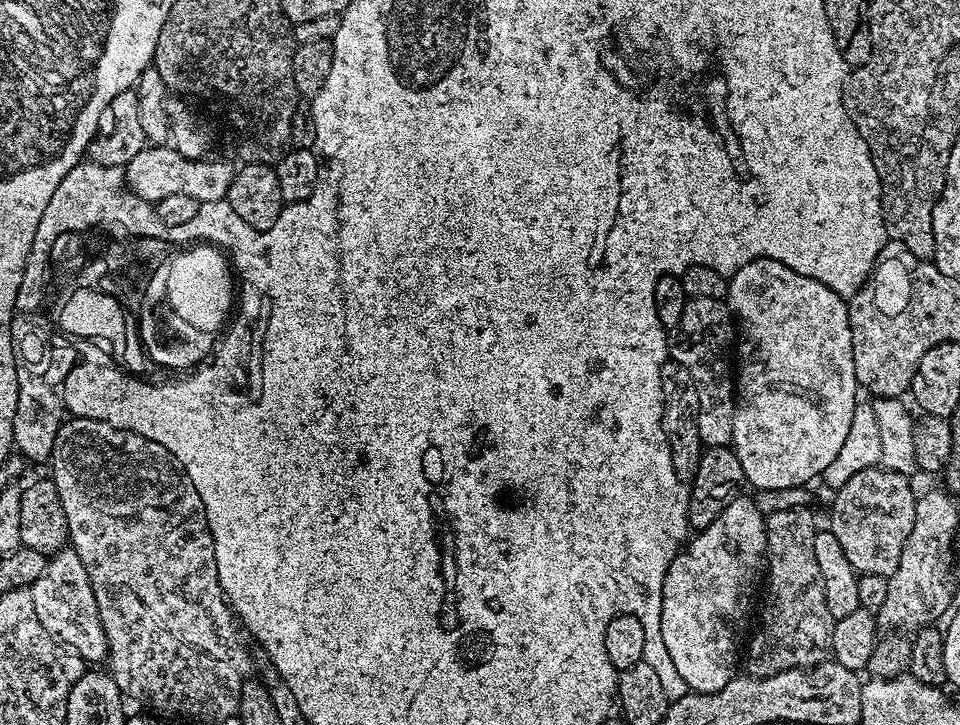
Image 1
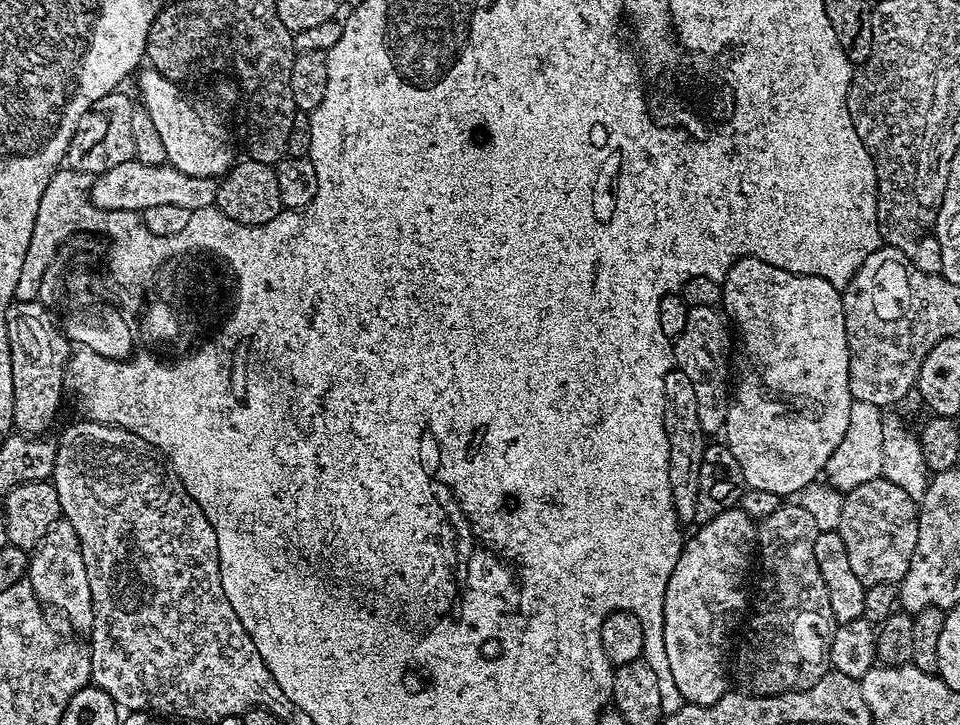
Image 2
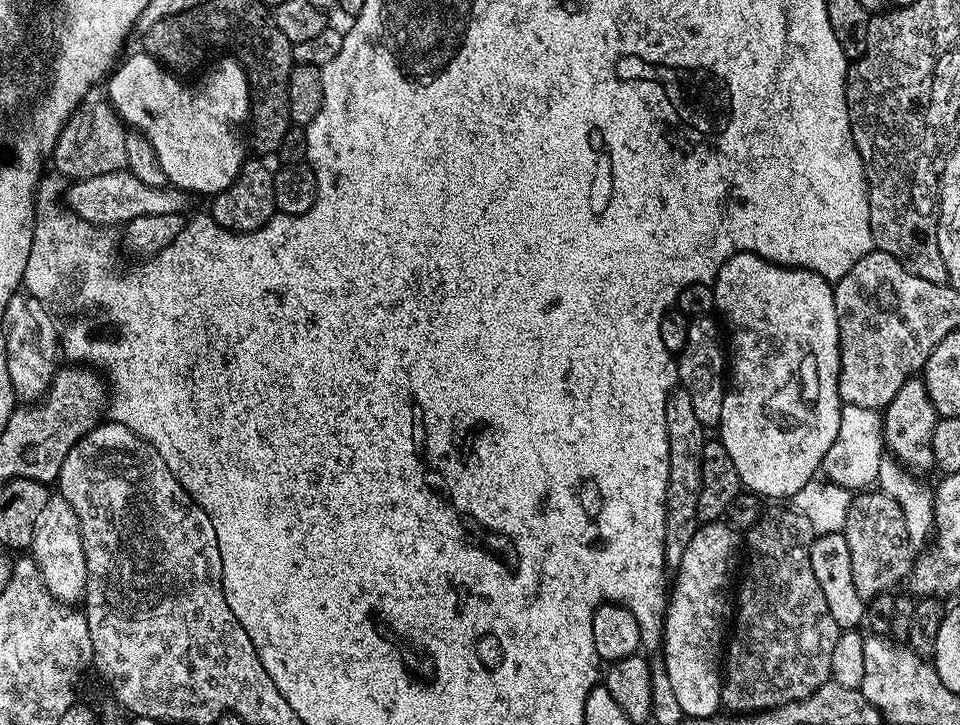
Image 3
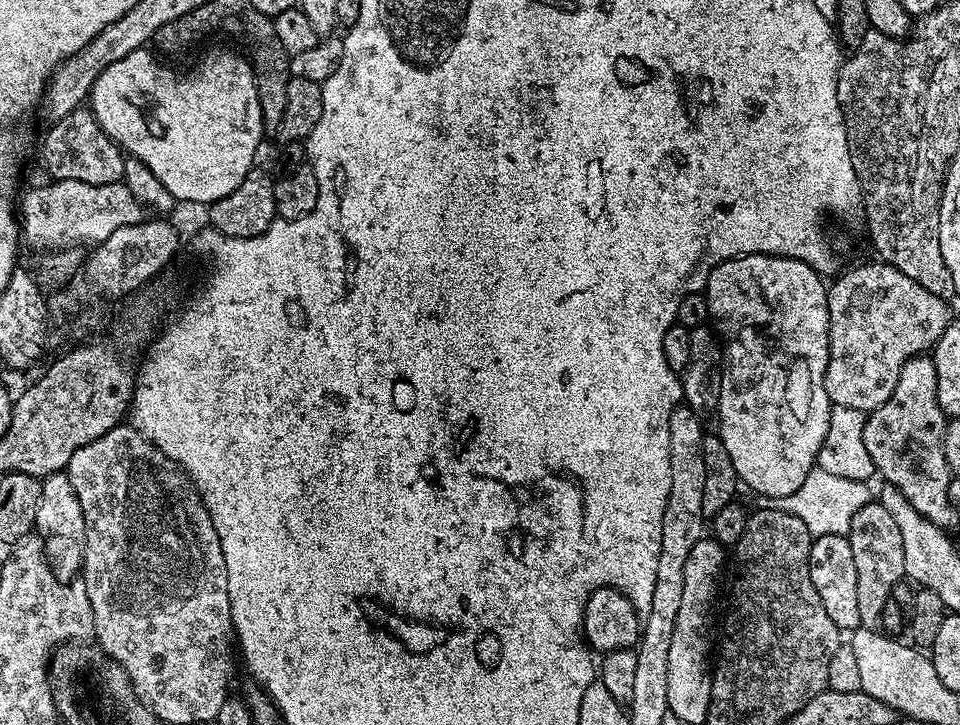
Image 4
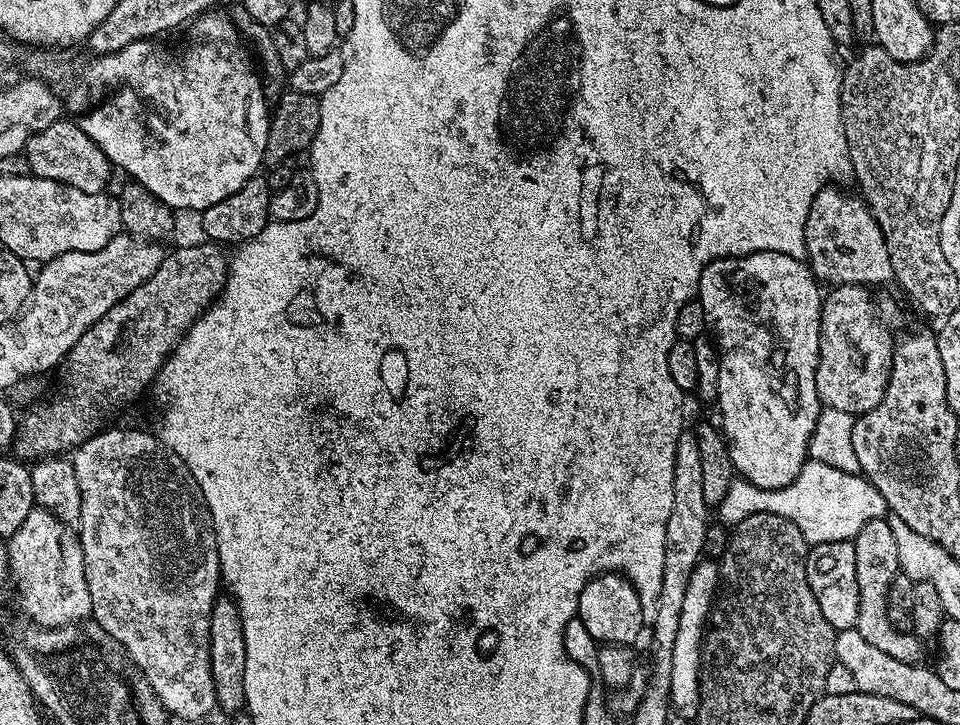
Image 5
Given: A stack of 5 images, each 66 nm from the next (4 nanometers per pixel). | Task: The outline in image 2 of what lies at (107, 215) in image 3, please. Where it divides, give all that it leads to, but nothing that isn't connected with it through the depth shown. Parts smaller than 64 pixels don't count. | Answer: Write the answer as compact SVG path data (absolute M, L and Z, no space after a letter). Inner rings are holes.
M133 158L122 162L122 166L114 166L114 170L106 170L91 183L92 204L102 210L142 213L152 206L180 206L193 213L199 208L211 208L216 203L215 179L194 178L190 174L182 174L182 170L173 168L169 163L146 165Z

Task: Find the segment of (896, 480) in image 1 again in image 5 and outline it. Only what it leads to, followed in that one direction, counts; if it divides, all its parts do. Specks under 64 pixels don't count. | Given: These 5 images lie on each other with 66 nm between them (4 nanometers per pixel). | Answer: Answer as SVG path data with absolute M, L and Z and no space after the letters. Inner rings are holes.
M887 519L868 520L854 539L854 570L858 574L858 618L856 629L870 646L907 664L921 663L925 658L921 637L912 632L899 632L890 626L888 595L891 582L901 573L898 546L894 546L894 530Z

